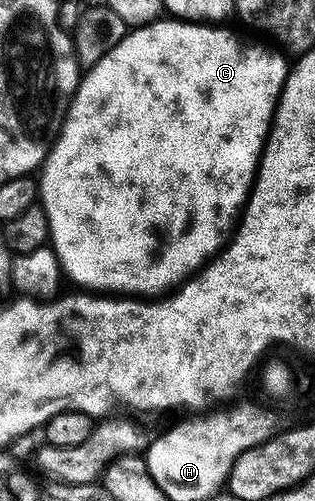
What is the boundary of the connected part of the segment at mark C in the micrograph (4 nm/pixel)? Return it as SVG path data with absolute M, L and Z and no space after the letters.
M164 21L129 29L125 38L81 77L76 95L68 106L68 115L61 122L60 133L56 135L38 174L38 202L48 217L50 245L56 251L61 271L80 285L77 287L92 292L111 292L116 296L160 296L188 282L224 249L252 193L260 155L264 152L268 131L272 129L276 103L288 78L290 66L284 63L283 53L275 54L264 46L243 46L230 31L224 30L228 28L216 24Z

